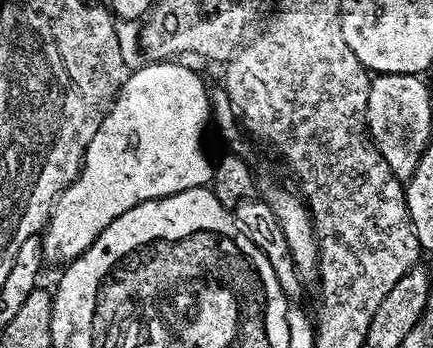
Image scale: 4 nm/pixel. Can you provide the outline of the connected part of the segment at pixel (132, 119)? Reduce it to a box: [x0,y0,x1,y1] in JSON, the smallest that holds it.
[41,63,212,266]

